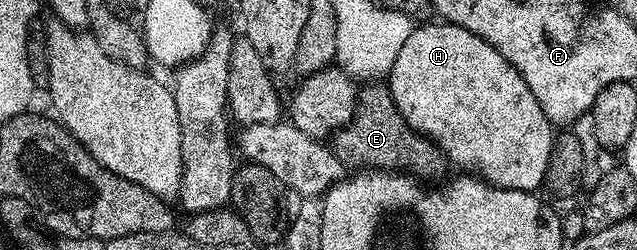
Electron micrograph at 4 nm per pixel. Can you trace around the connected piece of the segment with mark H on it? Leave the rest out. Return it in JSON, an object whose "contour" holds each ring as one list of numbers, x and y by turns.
{"contour":[[451,22,439,23,439,26,422,24,415,28,408,40,404,40,396,64,392,64,388,85,400,116,408,120,413,130,432,139,453,165,455,162,462,166,458,168,483,182,505,190,537,191,537,186,541,187,546,180,548,156,556,133,548,116,544,116,544,108,536,104,536,96,532,96,532,88,524,84,520,72,516,72,492,44]]}

